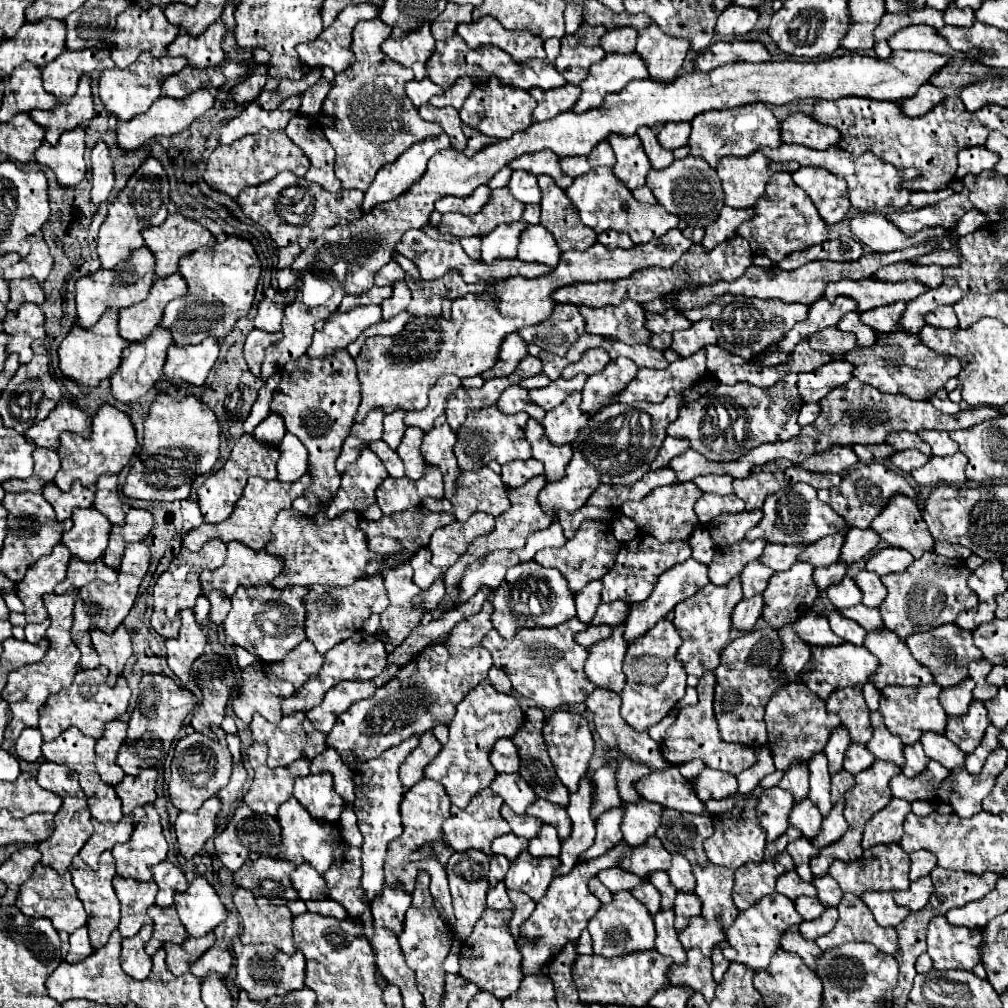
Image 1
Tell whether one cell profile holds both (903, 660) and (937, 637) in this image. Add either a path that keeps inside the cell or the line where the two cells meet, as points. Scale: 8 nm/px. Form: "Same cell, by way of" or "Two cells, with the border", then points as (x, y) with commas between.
Two cells, with the border (905, 641), (917, 663), (923, 664), (928, 668), (934, 677), (934, 681)

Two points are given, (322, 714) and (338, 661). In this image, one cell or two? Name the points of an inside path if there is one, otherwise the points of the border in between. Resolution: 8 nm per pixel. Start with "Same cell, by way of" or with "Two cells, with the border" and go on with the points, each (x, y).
Two cells, with the border (305, 713), (318, 706), (324, 699), (326, 692), (330, 688), (336, 687), (336, 684), (343, 681), (373, 680), (384, 671), (387, 665)

